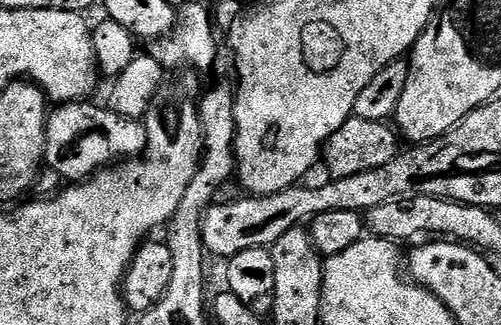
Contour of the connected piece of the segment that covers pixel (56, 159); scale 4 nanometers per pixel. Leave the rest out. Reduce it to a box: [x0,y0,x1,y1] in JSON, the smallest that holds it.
[44,102,146,182]

